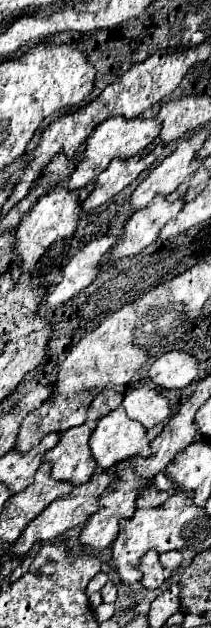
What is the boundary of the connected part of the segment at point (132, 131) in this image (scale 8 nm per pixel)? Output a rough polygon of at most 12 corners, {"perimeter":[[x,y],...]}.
{"perimeter":[[117,115],[95,127],[69,189],[81,189],[111,159],[139,155],[161,123]]}

